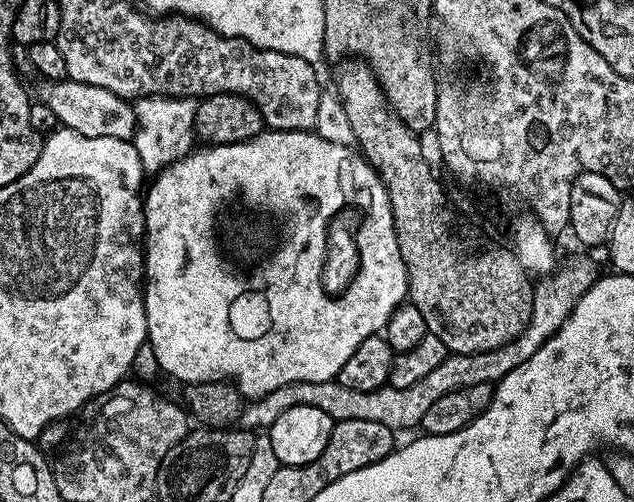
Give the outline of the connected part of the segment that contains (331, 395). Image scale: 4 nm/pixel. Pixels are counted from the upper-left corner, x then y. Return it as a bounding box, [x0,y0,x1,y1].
[239,256,599,430]

